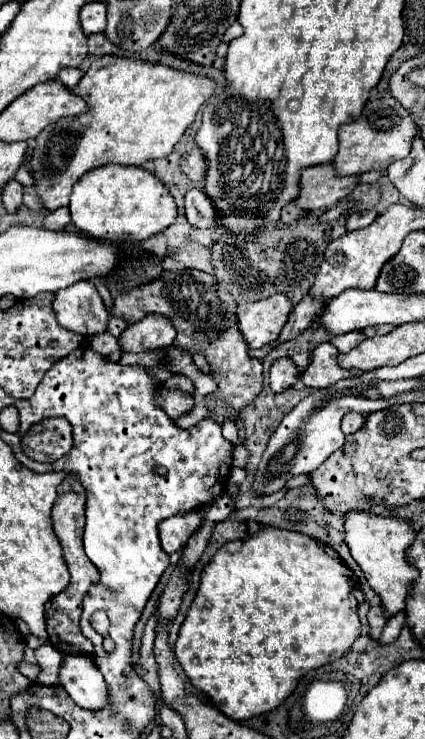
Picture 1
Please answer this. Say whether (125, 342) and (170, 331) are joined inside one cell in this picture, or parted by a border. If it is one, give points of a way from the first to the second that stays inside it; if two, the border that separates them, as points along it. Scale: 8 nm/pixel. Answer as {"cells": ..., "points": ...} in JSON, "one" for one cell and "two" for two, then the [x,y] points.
{"cells":"one","points":[[130,332]]}

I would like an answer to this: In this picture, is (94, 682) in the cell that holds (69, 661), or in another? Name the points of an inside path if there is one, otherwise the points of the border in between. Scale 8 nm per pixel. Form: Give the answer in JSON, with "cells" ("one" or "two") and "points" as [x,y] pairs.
{"cells":"one","points":[[81,668]]}

